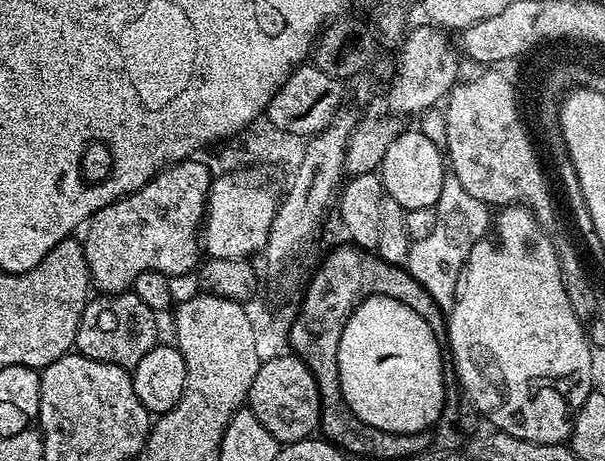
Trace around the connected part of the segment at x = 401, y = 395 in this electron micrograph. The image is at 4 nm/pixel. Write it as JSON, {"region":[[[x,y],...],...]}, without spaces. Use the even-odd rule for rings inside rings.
{"region":[[[374,294],[352,309],[341,332],[339,348],[340,386],[344,400],[352,412],[365,424],[381,428],[390,434],[422,434],[438,423],[445,401],[443,382],[444,347],[437,344],[437,336],[412,308],[389,296]]]}

